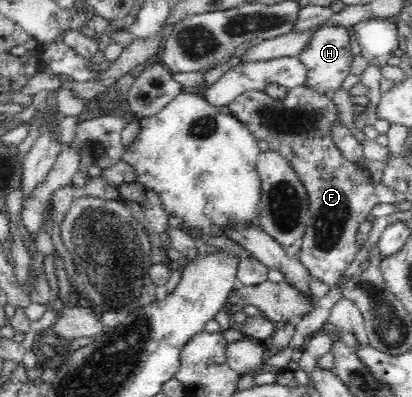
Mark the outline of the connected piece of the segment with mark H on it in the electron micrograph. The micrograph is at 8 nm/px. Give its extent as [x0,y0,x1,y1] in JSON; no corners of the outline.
[299,26,353,96]

